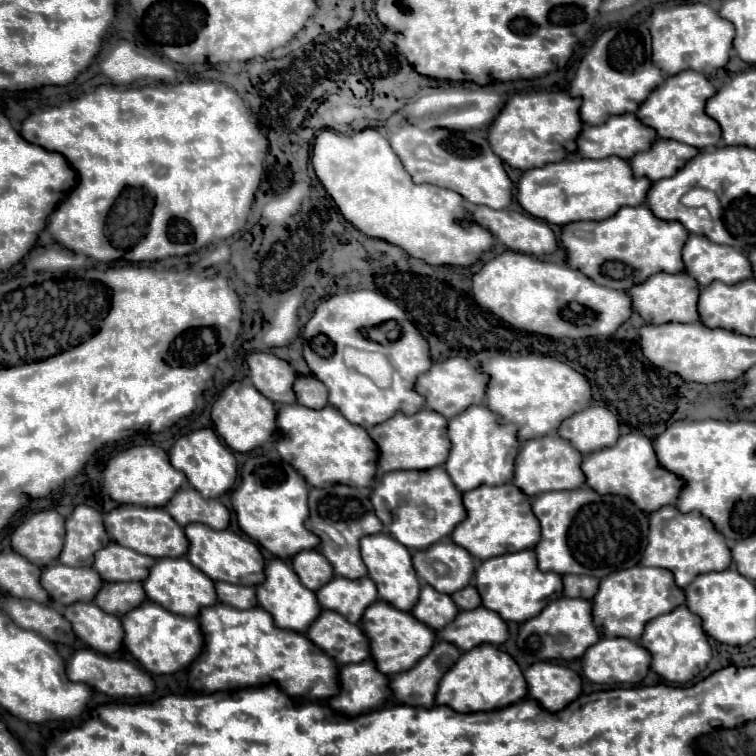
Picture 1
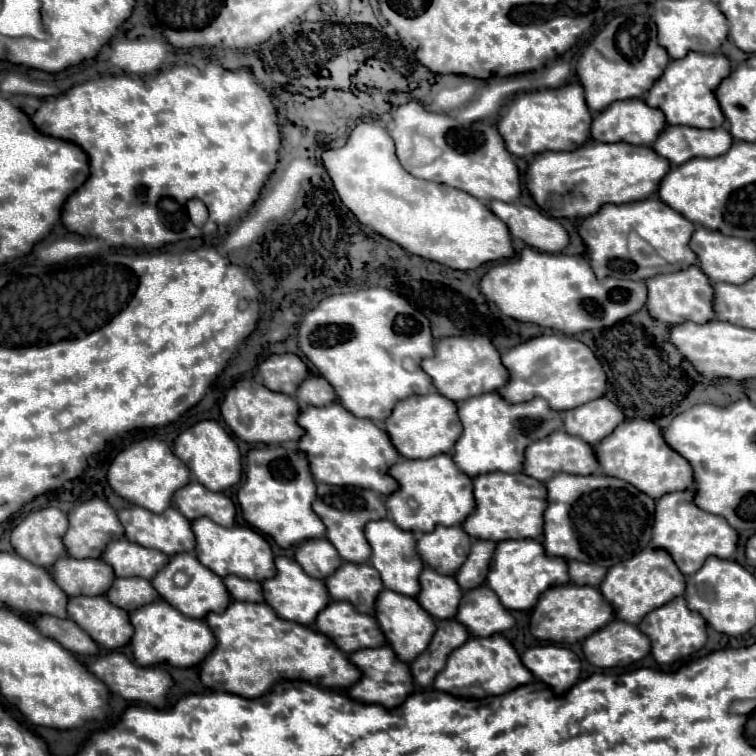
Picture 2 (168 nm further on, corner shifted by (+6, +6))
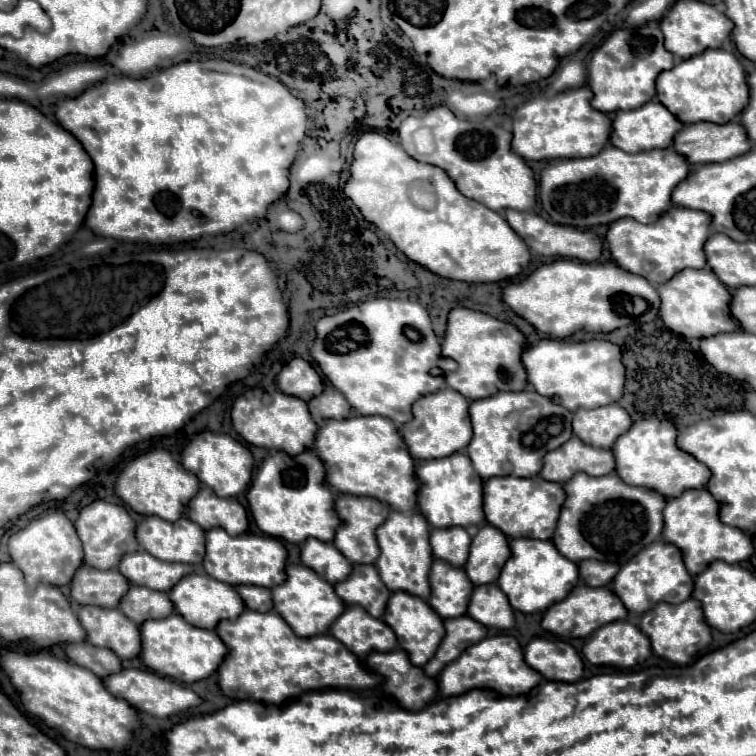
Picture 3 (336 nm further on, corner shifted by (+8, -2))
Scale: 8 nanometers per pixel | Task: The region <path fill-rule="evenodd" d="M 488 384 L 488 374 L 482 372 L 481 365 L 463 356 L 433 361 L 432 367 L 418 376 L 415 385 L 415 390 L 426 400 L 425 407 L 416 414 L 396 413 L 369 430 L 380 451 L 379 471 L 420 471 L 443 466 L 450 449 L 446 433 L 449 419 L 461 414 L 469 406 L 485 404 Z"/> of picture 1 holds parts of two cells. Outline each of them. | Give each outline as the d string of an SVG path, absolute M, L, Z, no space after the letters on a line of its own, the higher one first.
M456 355L444 361L433 361L432 367L418 376L415 390L424 396L425 408L436 410L446 419L451 419L467 410L469 406L485 404L488 384L488 374L482 372L479 363L473 363L463 356Z
M421 408L416 414L396 413L392 418L377 424L369 430L380 451L379 471L420 471L443 466L448 458L450 443L448 433L449 419L436 410Z

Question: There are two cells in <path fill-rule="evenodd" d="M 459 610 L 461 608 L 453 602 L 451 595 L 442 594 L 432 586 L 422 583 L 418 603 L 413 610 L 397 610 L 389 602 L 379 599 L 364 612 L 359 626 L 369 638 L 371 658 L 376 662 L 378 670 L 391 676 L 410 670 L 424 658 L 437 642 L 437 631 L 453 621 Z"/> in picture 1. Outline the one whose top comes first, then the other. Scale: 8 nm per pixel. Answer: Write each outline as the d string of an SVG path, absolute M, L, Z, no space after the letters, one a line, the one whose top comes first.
M422 583L418 603L411 613L434 631L440 631L456 618L459 610L461 608L453 602L451 595L442 594L432 586Z
M381 599L367 608L359 626L369 638L371 658L376 662L378 670L389 676L410 670L437 642L437 631L415 618L411 611L397 610Z

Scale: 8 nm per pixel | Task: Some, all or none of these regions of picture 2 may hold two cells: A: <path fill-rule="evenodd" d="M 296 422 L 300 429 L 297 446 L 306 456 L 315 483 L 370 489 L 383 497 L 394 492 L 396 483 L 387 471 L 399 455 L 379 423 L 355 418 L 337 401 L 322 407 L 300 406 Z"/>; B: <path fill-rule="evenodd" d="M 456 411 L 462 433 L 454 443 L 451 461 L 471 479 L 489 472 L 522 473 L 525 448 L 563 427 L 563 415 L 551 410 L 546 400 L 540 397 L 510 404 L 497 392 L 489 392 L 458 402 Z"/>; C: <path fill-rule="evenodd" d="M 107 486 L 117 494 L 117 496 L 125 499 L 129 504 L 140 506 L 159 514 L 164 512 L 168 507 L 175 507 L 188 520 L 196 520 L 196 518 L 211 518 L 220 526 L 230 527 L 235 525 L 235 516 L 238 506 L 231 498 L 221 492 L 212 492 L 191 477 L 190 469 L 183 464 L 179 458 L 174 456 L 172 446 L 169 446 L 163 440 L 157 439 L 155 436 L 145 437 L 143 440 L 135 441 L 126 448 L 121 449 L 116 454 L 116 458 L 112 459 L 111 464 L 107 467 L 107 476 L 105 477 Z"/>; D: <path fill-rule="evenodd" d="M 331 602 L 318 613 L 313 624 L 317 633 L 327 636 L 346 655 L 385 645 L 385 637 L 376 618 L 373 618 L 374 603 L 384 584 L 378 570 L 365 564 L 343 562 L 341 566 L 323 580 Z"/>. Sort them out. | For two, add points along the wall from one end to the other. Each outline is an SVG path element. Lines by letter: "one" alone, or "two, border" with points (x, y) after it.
A: one
B: one
C: two, border (192, 478), (172, 495), (172, 505)
D: two, border (331, 601), (348, 601), (358, 611), (372, 615)

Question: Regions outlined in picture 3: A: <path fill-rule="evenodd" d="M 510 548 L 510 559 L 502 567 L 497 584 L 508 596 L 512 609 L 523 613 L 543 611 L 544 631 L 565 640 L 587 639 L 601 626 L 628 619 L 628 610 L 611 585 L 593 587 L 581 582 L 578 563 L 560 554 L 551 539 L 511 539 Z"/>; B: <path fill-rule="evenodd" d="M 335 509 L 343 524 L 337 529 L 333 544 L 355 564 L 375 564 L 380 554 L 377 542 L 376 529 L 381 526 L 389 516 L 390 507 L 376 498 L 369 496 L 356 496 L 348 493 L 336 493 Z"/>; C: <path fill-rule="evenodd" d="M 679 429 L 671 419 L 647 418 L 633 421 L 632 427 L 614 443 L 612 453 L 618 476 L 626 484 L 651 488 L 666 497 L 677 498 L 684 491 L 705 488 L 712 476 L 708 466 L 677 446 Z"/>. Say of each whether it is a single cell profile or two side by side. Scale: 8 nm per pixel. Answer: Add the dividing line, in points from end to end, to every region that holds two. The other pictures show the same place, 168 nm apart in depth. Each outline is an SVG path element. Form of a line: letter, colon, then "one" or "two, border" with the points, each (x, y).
A: two, border (580, 582), (566, 596), (554, 602), (544, 612)
B: one
C: one

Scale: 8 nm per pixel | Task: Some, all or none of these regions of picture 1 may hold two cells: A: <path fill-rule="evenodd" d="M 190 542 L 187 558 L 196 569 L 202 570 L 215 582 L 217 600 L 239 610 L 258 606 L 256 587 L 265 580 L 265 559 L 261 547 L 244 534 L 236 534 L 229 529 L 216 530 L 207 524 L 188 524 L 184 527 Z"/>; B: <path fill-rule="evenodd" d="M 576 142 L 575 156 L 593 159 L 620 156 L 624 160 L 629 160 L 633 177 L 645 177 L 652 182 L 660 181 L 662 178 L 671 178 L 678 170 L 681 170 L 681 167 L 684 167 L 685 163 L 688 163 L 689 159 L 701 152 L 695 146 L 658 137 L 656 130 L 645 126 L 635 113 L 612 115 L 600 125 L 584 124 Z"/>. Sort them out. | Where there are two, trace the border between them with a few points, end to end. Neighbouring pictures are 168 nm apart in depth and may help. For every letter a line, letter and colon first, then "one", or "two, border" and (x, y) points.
A: two, border (215, 583), (220, 580), (254, 587)
B: two, border (658, 138), (647, 149), (639, 151), (629, 161)

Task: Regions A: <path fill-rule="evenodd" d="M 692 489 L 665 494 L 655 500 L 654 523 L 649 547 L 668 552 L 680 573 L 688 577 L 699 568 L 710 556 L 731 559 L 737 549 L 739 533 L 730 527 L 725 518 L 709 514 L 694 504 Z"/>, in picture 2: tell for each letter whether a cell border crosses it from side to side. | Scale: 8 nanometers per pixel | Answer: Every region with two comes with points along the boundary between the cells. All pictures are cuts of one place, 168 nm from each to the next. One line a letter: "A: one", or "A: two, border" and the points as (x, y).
A: one

